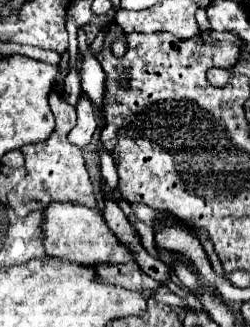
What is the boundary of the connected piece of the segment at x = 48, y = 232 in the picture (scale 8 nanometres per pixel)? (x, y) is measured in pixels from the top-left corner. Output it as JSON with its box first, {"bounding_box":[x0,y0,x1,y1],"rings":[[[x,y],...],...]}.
{"bounding_box":[43,204,133,264],"rings":[[[49,204],[49,210],[43,212],[43,234],[45,234],[45,250],[49,256],[65,258],[69,262],[79,264],[123,264],[133,260],[133,254],[119,242],[113,230],[105,224],[99,212],[93,212],[85,206],[65,206],[65,204]]]}

